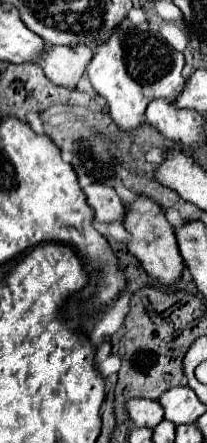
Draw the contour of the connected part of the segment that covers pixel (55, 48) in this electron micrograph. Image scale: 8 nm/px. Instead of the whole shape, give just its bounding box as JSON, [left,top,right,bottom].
[39,43,93,87]

